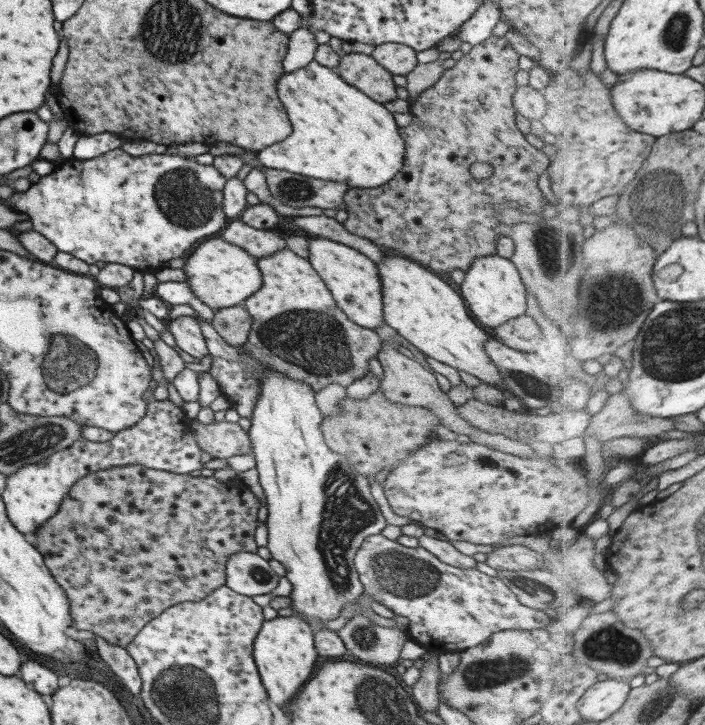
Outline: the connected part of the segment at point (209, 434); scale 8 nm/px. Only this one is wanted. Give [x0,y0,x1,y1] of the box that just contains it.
[189,418,252,459]

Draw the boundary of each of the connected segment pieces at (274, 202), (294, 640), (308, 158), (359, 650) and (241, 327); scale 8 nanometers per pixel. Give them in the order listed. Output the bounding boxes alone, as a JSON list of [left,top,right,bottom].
[[242,167,323,216],[252,616,318,706],[255,61,404,189],[336,616,407,666],[211,304,251,347]]

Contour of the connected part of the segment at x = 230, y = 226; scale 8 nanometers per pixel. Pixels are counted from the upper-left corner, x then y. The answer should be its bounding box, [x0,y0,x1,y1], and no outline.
[219,219,286,259]

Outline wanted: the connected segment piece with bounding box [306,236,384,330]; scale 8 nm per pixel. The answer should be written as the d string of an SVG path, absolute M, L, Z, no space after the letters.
M308 236L309 265L321 277L334 303L341 312L356 325L373 329L382 325L382 298L379 273L373 262L351 247L343 243L333 242L328 238Z

